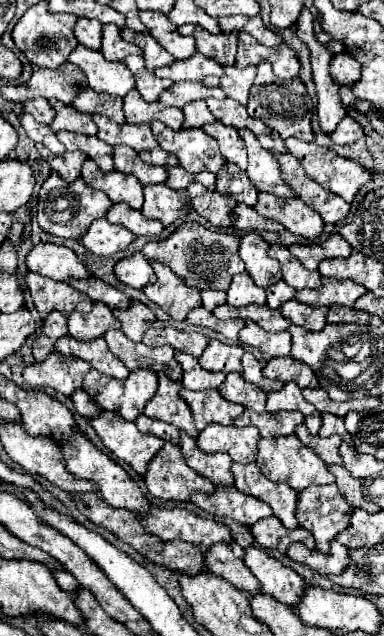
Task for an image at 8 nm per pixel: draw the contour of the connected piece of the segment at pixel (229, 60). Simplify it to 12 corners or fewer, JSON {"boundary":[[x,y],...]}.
{"boundary":[[182,26],[196,50],[224,66],[236,60],[236,32],[210,34],[200,26]]}

